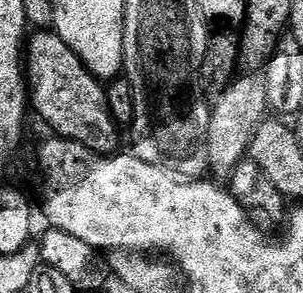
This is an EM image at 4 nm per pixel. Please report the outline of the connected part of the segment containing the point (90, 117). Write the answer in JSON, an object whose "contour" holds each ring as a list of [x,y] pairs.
{"contour":[[[37,31],[33,34],[28,38],[27,52],[23,57],[23,64],[27,70],[27,88],[31,94],[32,112],[38,113],[57,132],[54,134],[60,140],[74,141],[87,147],[92,153],[98,153],[104,157],[116,154],[122,148],[122,130],[112,117],[106,86],[79,59],[79,55],[75,55],[75,51],[71,51],[71,47],[63,43],[63,39],[56,31]]]}

